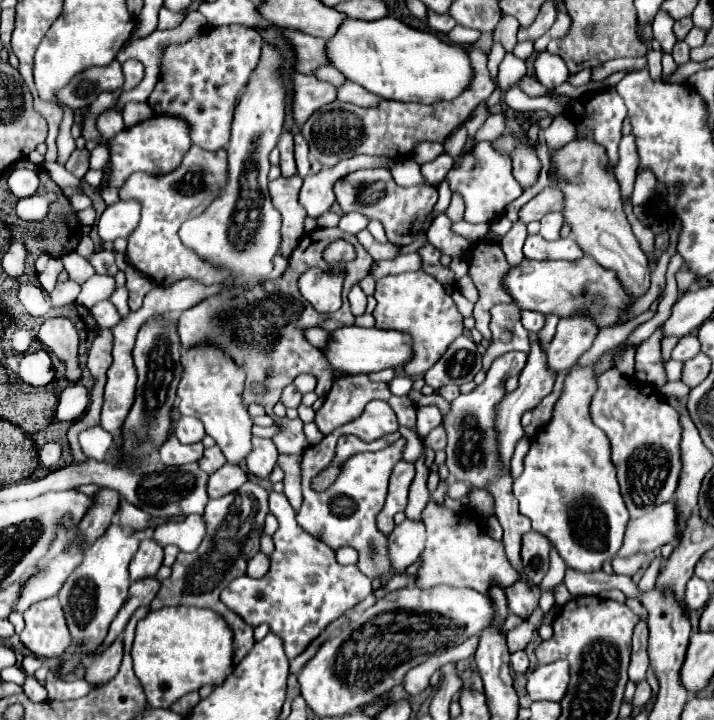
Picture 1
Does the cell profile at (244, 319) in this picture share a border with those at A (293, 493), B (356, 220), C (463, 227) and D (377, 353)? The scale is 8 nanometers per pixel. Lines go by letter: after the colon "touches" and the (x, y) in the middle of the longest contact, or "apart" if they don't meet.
A: touches (290, 454)
B: touches (345, 232)
C: apart
D: touches (326, 360)

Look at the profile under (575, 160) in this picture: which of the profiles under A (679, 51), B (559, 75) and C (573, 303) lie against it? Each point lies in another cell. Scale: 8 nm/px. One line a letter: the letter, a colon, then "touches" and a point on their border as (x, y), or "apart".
A: apart
B: apart
C: touches (612, 274)

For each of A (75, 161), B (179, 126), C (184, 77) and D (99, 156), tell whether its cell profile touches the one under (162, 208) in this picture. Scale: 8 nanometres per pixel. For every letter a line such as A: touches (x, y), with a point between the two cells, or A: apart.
A: apart
B: touches (157, 175)
C: touches (206, 149)
D: apart

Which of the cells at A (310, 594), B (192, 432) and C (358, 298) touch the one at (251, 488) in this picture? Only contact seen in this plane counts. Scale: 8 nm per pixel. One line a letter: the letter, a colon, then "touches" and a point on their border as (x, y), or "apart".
A: touches (229, 607)
B: apart
C: apart

